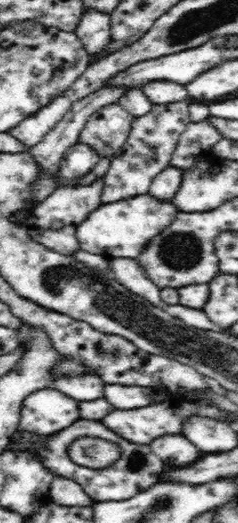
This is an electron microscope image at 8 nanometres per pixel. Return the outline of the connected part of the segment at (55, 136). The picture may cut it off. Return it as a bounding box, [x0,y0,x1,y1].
[29,85,126,172]

